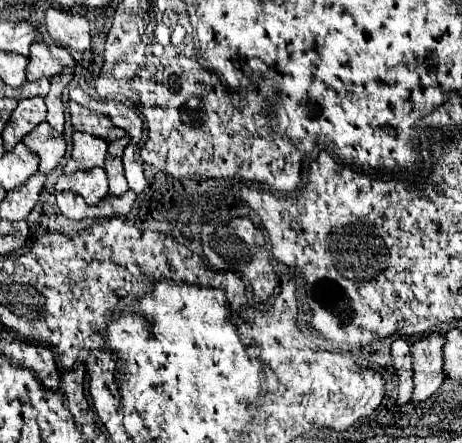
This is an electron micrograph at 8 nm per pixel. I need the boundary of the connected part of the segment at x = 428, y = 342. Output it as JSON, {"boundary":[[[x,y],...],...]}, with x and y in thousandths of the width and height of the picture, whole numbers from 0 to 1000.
{"boundary":[[[931,754],[922,763],[900,767],[887,781],[887,799],[896,808],[896,889],[892,903],[931,898],[952,867],[965,858],[961,840],[961,781],[965,754]]]}

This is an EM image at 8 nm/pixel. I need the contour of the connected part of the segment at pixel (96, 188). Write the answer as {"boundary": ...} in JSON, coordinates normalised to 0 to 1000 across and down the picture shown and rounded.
{"boundary":[[[225,379],[165,384],[156,393],[134,393],[117,420],[121,429],[156,429],[173,438],[190,460],[212,460],[234,438],[234,406]]]}

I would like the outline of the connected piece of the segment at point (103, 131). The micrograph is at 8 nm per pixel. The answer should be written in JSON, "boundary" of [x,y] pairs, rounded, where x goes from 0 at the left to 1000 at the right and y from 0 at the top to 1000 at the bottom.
{"boundary":[[[152,230],[152,271],[156,271],[156,289],[173,293],[173,298],[190,298],[203,302],[229,321],[242,321],[251,312],[273,307],[273,298],[255,284],[242,280],[242,271],[225,257],[212,257],[195,244],[182,244],[165,230]]]}

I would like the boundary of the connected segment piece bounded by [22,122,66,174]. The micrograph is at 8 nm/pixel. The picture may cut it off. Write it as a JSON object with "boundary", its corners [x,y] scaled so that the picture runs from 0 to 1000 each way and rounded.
{"boundary":[[[100,275],[82,280],[48,321],[87,352],[82,388],[91,393],[108,393],[143,348],[139,302],[117,298],[117,289],[108,289],[108,280]]]}

